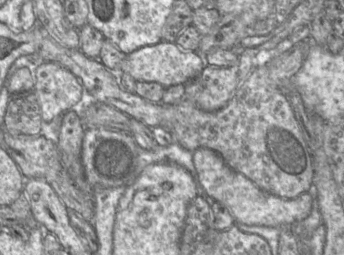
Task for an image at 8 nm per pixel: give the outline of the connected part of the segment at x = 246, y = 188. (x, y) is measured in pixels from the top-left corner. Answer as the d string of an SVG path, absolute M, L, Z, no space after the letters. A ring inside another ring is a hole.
M199 148L193 152L193 163L199 182L208 196L225 205L235 223L269 227L289 227L305 219L313 206L312 195L307 192L293 199L278 197L258 188L250 179L232 170L213 150Z

